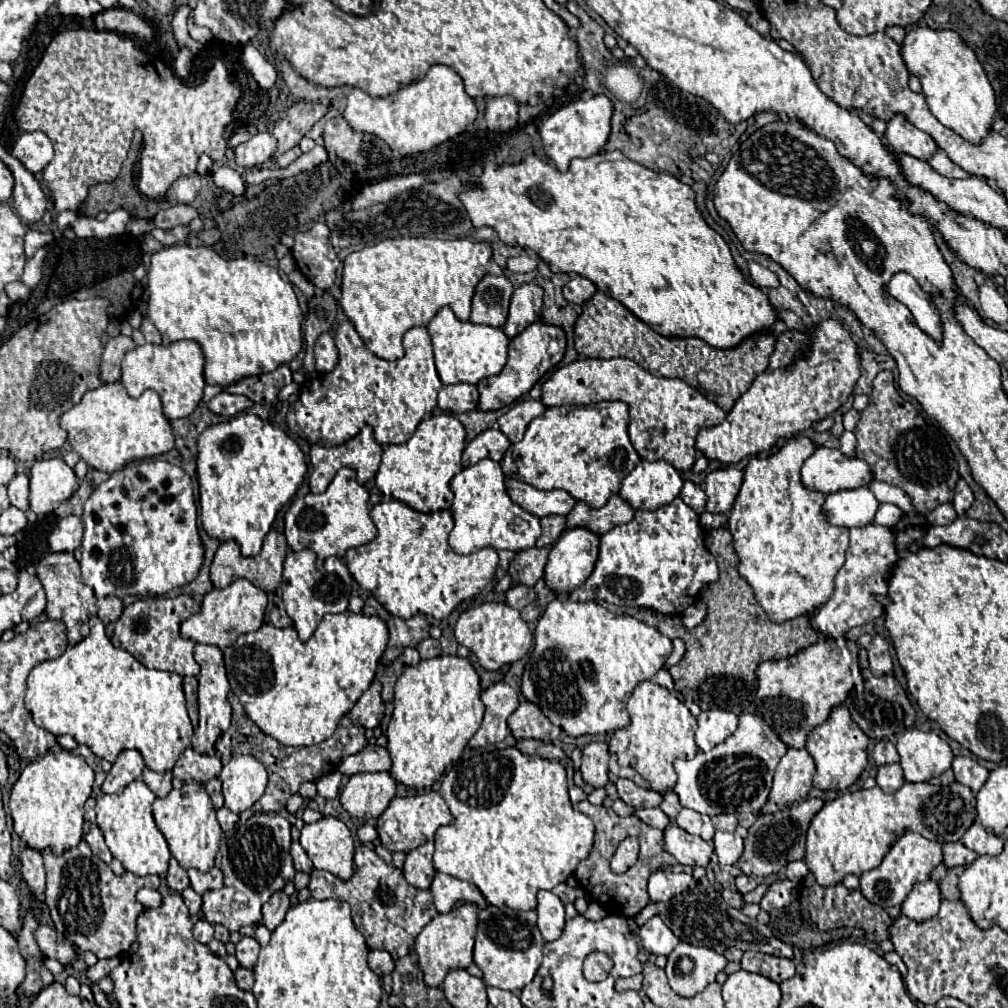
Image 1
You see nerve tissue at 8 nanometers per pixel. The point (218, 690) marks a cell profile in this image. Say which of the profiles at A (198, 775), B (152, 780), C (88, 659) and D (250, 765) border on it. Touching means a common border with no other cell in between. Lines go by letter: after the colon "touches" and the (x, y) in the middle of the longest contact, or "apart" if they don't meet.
A: touches (202, 752)
B: apart
C: touches (192, 738)
D: apart

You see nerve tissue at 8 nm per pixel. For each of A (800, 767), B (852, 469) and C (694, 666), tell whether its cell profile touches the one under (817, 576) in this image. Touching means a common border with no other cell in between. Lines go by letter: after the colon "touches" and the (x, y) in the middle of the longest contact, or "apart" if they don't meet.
A: apart
B: touches (801, 477)
C: touches (752, 588)

